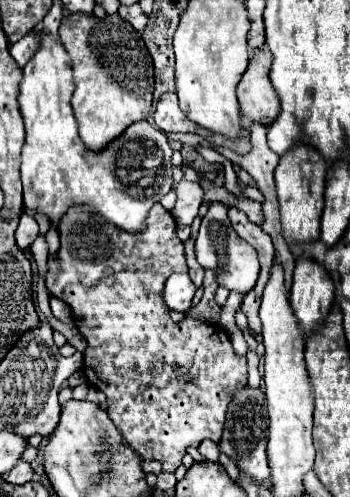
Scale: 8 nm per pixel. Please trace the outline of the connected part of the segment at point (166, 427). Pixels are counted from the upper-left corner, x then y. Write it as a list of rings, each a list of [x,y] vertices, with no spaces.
[[[161,203],[151,207],[141,233],[119,229],[89,207],[69,207],[59,221],[59,235],[61,247],[47,263],[47,289],[71,307],[75,325],[87,341],[83,373],[91,387],[107,395],[107,413],[135,453],[141,459],[159,461],[165,473],[175,473],[189,445],[197,447],[203,439],[215,443],[221,439],[233,389],[247,383],[247,359],[233,351],[227,333],[219,325],[189,317],[175,323],[169,317],[161,291],[167,277],[187,273],[187,263],[175,219]]]

